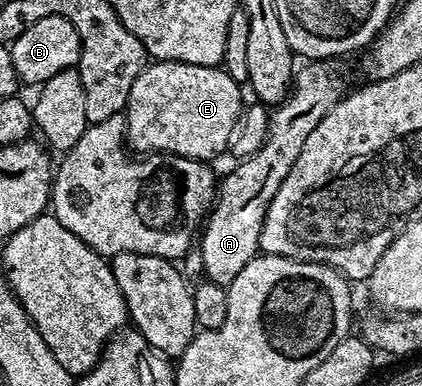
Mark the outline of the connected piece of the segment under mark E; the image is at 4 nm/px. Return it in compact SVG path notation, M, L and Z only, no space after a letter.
M153 60L145 65L144 70L134 79L134 87L130 87L130 95L126 106L126 141L129 146L132 145L139 154L147 154L149 151L154 153L176 153L179 157L189 157L195 161L211 162L211 157L216 157L221 152L227 150L230 143L230 133L234 131L234 123L238 123L238 115L246 108L246 101L240 98L242 85L236 82L228 74L224 67L214 65L195 65L194 63L182 63L181 61L158 61Z

